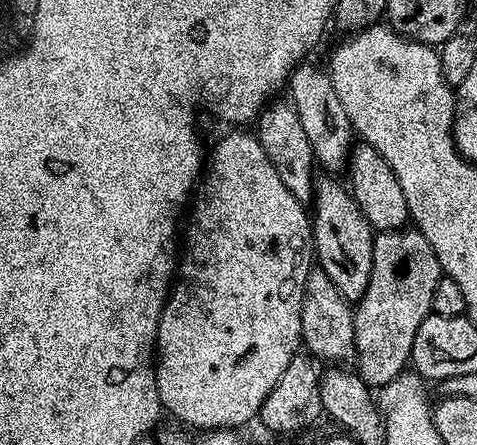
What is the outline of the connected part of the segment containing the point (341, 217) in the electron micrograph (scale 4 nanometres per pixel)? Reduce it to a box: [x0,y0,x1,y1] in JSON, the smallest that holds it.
[311,180,375,302]

